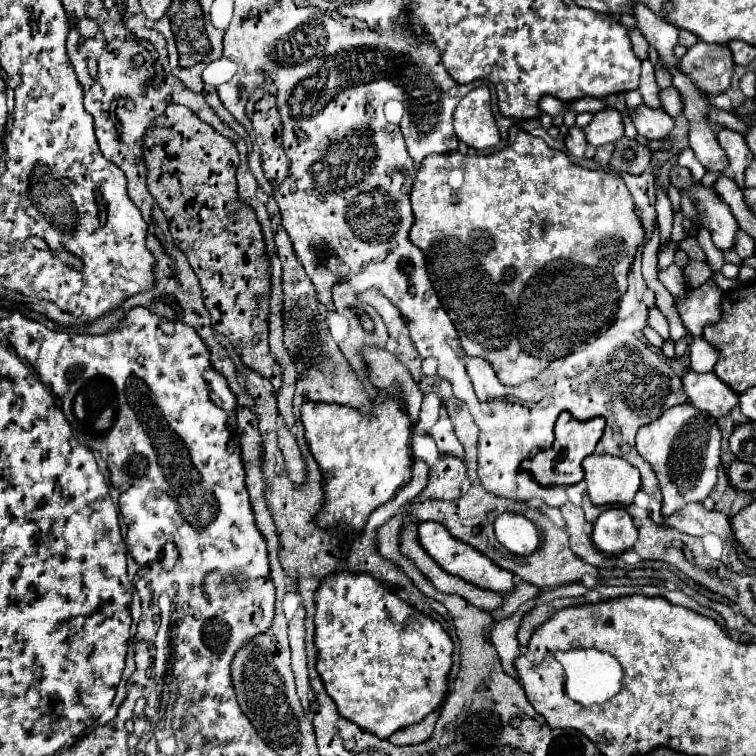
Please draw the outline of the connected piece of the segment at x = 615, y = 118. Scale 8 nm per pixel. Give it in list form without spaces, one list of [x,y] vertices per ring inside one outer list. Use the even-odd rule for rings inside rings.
[[[606,109],[596,113],[594,119],[584,127],[584,133],[588,143],[594,147],[618,141],[624,135],[622,113],[616,109]]]

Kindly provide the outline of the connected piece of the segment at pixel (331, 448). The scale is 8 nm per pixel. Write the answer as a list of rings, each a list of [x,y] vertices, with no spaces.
[[[382,391],[379,397],[372,401],[372,407],[368,413],[360,413],[354,407],[346,405],[334,405],[334,403],[304,403],[302,405],[302,423],[306,429],[306,439],[310,445],[310,451],[314,459],[318,461],[324,475],[324,491],[326,491],[326,503],[324,509],[318,513],[318,525],[320,527],[332,527],[332,529],[344,529],[344,533],[350,537],[358,535],[358,529],[366,523],[370,513],[378,507],[390,501],[406,481],[410,481],[412,475],[412,421],[408,413],[404,411],[402,393],[390,395]]]

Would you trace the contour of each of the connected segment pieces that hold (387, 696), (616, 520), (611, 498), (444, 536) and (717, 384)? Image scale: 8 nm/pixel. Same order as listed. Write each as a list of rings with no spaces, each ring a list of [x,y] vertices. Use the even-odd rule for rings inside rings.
[[[336,573],[326,577],[314,597],[318,673],[342,717],[356,723],[362,731],[388,739],[392,733],[420,723],[426,715],[442,707],[448,695],[454,645],[438,621],[418,613],[410,603],[396,597],[392,589],[364,573]]]
[[[606,509],[594,523],[592,541],[606,557],[616,557],[630,549],[638,539],[638,531],[626,509]]]
[[[590,455],[582,461],[588,497],[594,505],[630,505],[640,489],[640,473],[622,457]]]
[[[422,521],[418,525],[418,541],[424,547],[424,551],[450,575],[458,575],[464,581],[470,581],[482,589],[490,589],[496,593],[506,593],[514,587],[514,575],[506,569],[500,569],[496,563],[492,563],[486,555],[482,555],[480,551],[476,551],[474,547],[470,547],[468,543],[452,537],[448,533],[448,529],[436,521]]]
[[[688,371],[684,377],[686,395],[698,411],[706,411],[714,419],[720,419],[738,405],[738,393],[734,393],[726,383],[722,383],[714,373],[698,375]]]

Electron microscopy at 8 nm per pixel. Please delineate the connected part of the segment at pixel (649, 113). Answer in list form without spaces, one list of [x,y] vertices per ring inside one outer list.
[[[640,107],[634,115],[630,115],[638,133],[652,141],[652,139],[660,139],[660,137],[666,137],[670,135],[672,127],[674,127],[674,119],[662,111],[662,109],[650,109],[650,107]]]

